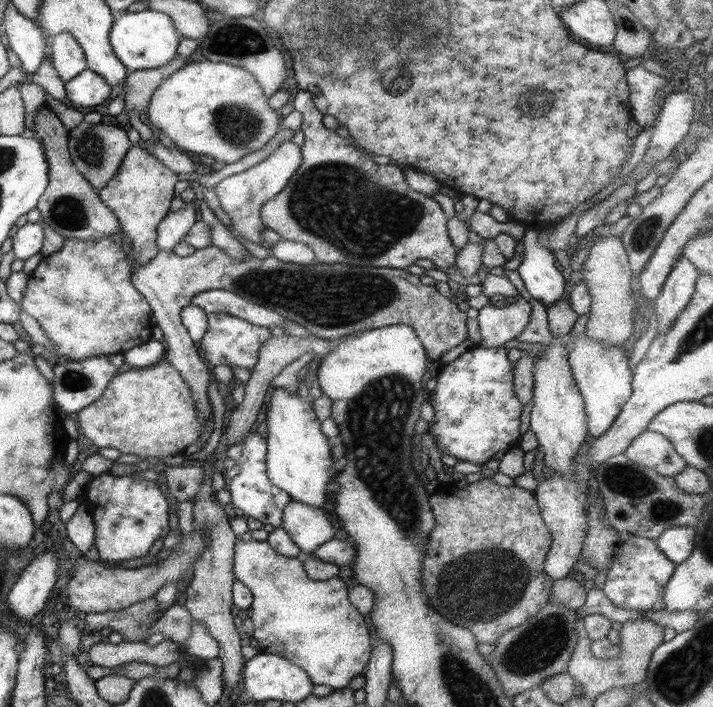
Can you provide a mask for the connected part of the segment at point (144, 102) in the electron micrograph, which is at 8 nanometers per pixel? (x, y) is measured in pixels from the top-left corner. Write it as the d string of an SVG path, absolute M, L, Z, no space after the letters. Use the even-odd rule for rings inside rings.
M176 54L170 59L170 62L158 68L129 72L125 80L127 87L124 110L127 112L128 110L147 112L147 106L156 87L160 86L165 78L174 74L180 67L186 66L190 61L189 57Z

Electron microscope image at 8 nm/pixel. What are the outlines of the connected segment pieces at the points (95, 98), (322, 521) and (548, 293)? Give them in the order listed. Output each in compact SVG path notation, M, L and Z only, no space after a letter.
M83 70L65 83L67 98L80 106L98 106L110 98L110 86L99 74Z
M290 501L283 510L281 527L292 537L294 544L302 553L310 555L313 550L334 536L334 527L326 517L322 509L310 506L309 504Z
M538 228L528 229L525 232L523 236L523 257L517 271L519 272L520 278L524 281L524 286L530 293L530 296L547 307L556 301L564 299L566 278L561 273L563 262L559 262L557 253L549 251L538 242L540 232Z

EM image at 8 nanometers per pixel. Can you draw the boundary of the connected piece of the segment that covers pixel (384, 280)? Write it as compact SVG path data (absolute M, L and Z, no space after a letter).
M210 245L203 249L196 249L194 254L187 257L178 256L173 250L160 250L154 259L148 264L137 264L133 268L132 284L144 295L151 306L152 314L156 318L154 324L163 333L165 348L165 361L174 366L182 375L182 380L190 392L192 400L197 408L197 415L203 422L203 431L206 419L211 411L208 396L210 384L210 372L208 363L201 357L198 345L192 341L186 328L181 322L181 312L186 305L191 303L192 298L207 290L230 290L238 296L255 302L273 310L288 321L296 322L304 327L310 335L317 338L330 339L332 341L358 333L376 330L384 326L405 325L414 330L425 348L428 360L439 362L444 354L452 348L466 341L467 312L460 311L455 302L442 295L435 286L424 285L418 275L408 272L408 269L380 268L375 266L346 266L346 264L312 263L309 265L289 263L281 261L274 255L265 259L250 257L240 259L226 254L225 250Z

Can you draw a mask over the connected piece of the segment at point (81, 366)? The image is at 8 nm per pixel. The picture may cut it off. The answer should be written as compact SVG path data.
M124 354L101 355L100 357L91 357L81 359L80 361L71 361L63 359L54 366L54 382L52 382L53 397L60 410L64 410L66 417L61 419L62 429L72 440L78 438L79 430L75 420L71 419L69 414L80 412L83 408L90 406L100 399L104 390L108 388L108 382L112 382L118 374L118 369L124 366Z

